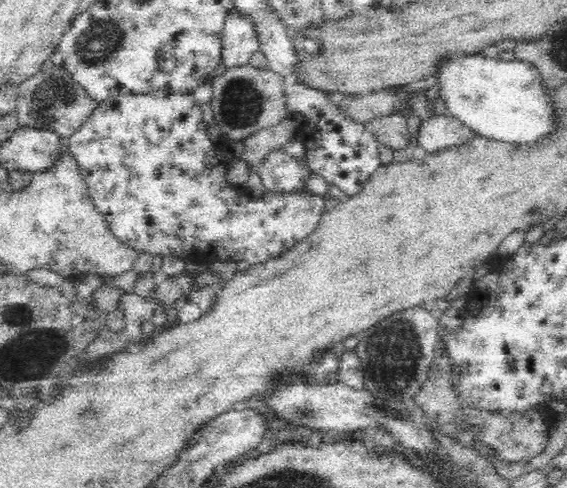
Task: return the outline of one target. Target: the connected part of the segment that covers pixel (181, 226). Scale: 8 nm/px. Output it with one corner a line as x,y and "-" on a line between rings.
182,89
155,90
100,101
78,132
67,138
90,184
92,198
118,240
139,253
173,256
184,262
194,258
200,262
204,260
203,264
211,264
217,259
231,259
259,265
283,255
316,230
323,214
324,197
311,192
286,195
269,191
262,199
242,200
238,188
228,181
228,168
239,158
232,153
225,138
212,143
202,104
192,92

